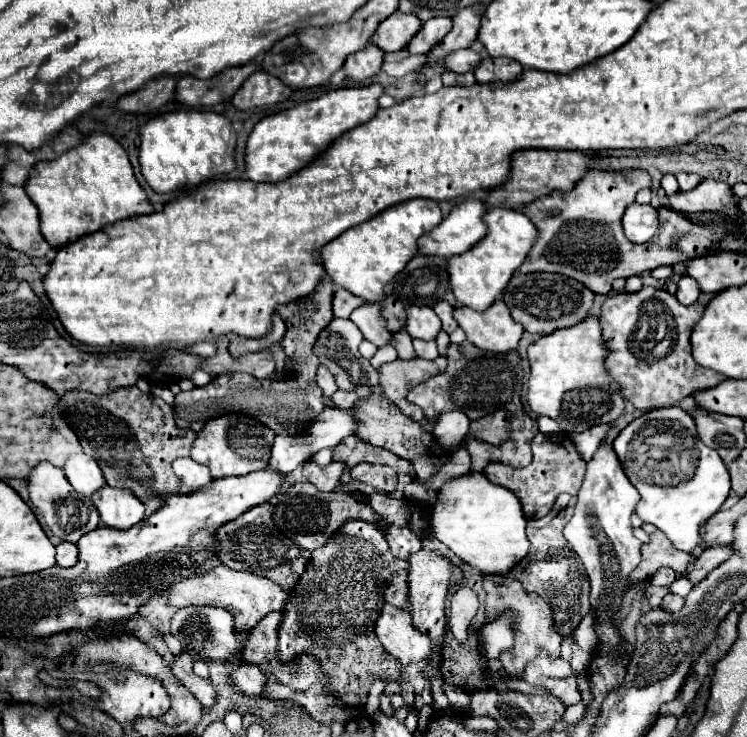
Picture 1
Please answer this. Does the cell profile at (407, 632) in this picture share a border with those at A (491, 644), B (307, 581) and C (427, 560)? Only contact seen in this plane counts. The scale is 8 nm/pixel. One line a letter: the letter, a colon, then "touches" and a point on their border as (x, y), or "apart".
A: apart
B: touches (380, 641)
C: touches (420, 632)

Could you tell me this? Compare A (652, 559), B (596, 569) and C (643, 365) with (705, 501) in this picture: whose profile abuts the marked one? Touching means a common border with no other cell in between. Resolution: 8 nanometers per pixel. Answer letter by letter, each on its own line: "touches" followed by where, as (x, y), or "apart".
A: touches (672, 542)
B: touches (627, 476)
C: touches (658, 408)

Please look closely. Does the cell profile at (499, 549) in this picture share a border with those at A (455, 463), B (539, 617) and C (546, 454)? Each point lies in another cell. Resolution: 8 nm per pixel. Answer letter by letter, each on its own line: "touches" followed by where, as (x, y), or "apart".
A: touches (453, 476)
B: touches (494, 573)
C: touches (508, 490)

